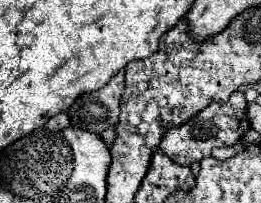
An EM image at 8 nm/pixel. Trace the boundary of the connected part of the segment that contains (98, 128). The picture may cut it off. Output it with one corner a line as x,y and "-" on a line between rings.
115,75
103,89
81,95
67,111
71,125
91,133
101,133
113,127
119,117
119,99
123,85
123,75

